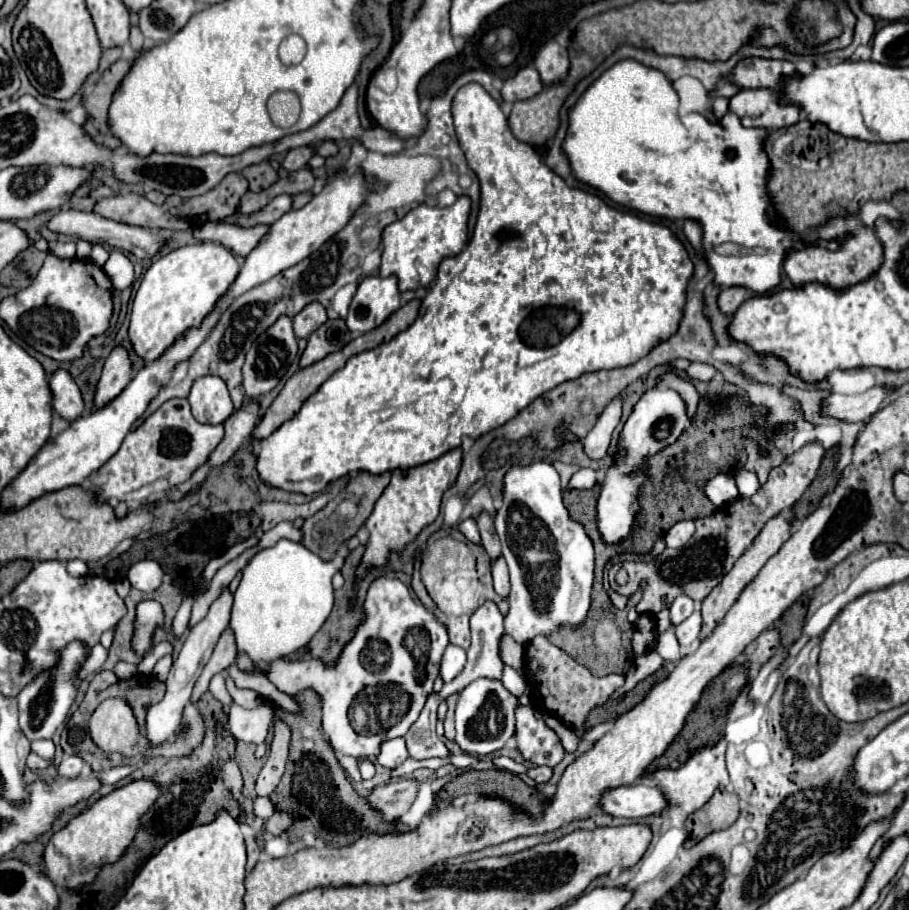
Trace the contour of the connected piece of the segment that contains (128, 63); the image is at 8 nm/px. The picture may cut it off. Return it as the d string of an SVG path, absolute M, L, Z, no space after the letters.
M117 60L111 64L103 78L97 82L95 90L85 98L85 106L89 110L89 120L83 124L83 128L93 136L93 140L101 146L119 150L123 144L109 132L109 104L113 98L113 92L117 90L117 84L129 74L129 68L133 68L133 60Z

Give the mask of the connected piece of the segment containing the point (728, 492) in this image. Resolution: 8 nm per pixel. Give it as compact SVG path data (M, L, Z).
M717 474L713 476L707 484L705 484L705 494L707 498L717 506L725 506L727 502L733 502L737 500L739 492L737 492L737 484L733 480L733 476L729 474Z

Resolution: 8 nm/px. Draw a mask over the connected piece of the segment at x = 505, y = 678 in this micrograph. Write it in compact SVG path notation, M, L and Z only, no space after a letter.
M505 666L505 668L503 668L501 682L503 682L505 688L507 688L511 694L515 694L515 696L521 696L523 690L525 690L525 686L527 686L527 682L525 682L511 666Z

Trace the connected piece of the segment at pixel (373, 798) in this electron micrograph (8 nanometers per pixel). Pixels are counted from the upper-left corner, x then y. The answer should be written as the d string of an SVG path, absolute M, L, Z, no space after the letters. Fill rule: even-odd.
M399 780L395 784L373 788L369 794L365 794L365 800L369 800L369 806L373 810L381 812L385 822L395 822L413 804L417 786L419 784L415 780Z

